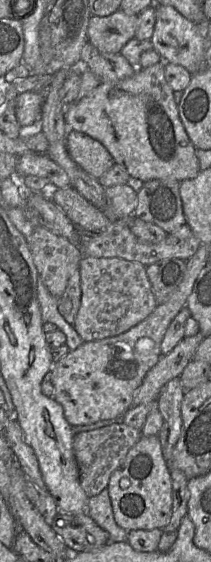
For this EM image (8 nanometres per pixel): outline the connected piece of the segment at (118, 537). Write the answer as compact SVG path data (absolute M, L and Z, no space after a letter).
M106 488L89 498L87 514L100 528L108 533L110 542L127 542L128 532L116 524L109 492Z

